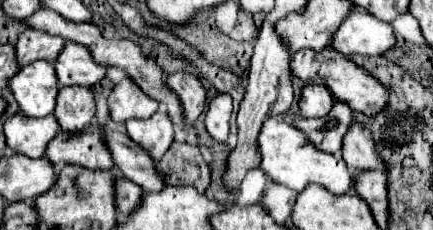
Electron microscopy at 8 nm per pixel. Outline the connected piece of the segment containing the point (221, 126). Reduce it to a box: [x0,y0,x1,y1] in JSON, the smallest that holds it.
[205,94,231,142]

